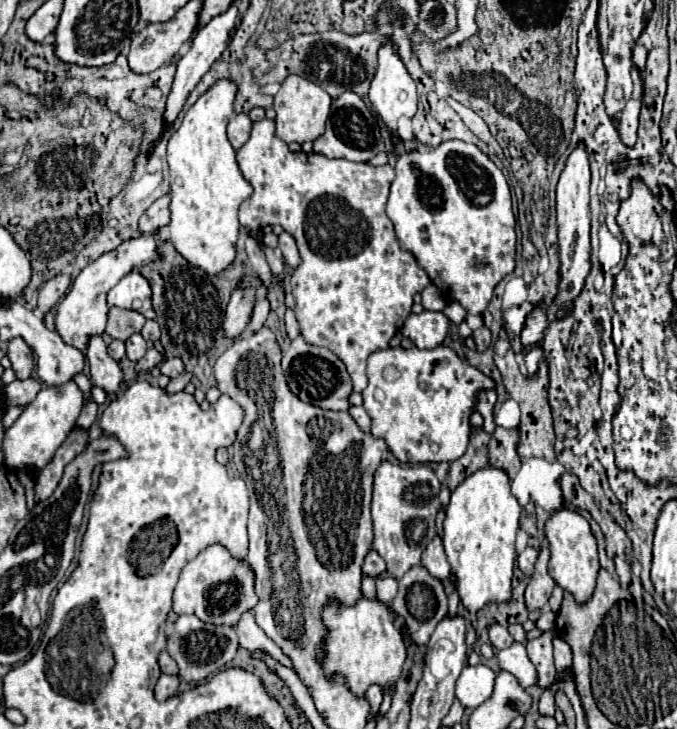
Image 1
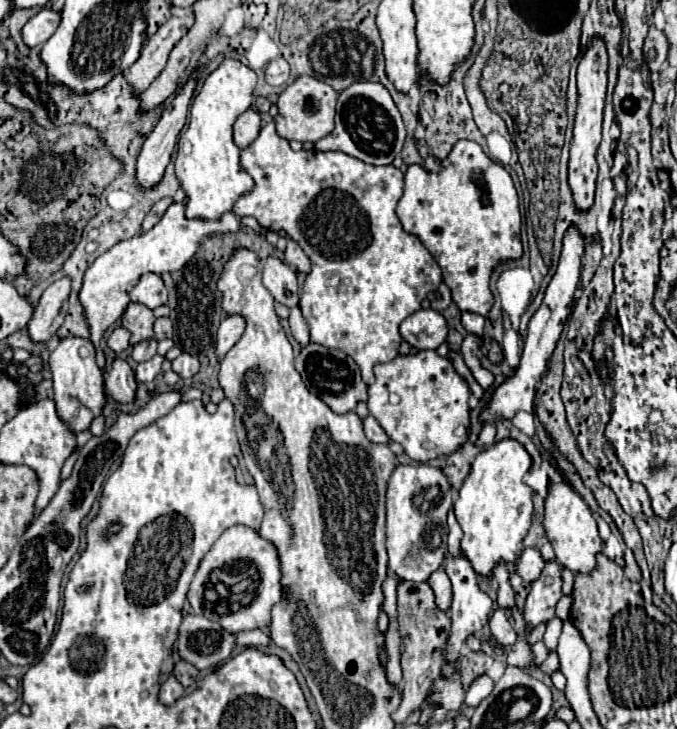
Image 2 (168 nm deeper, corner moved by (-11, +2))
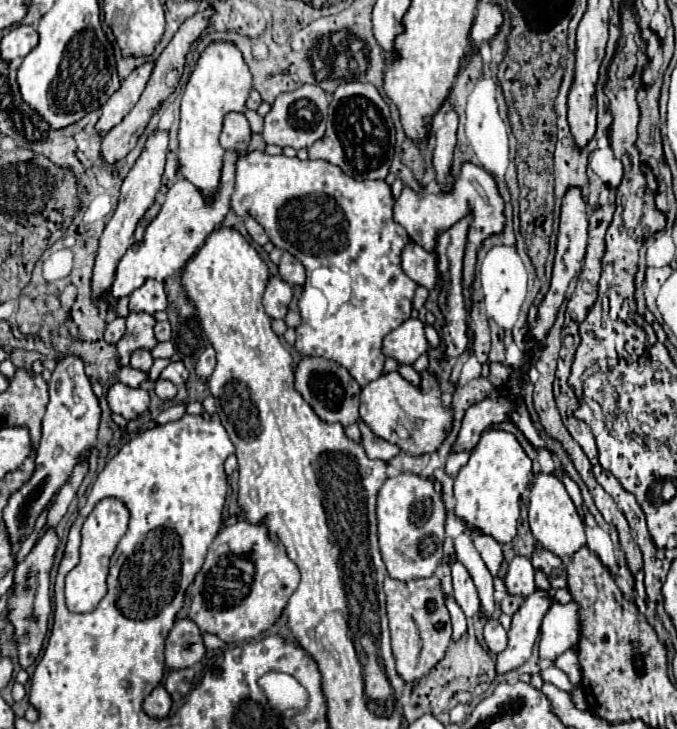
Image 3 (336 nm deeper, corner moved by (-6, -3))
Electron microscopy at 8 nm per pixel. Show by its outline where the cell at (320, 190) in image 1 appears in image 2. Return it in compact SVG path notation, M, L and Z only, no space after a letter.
M273 122L265 124L259 138L241 150L239 164L253 178L255 186L251 192L239 196L233 212L239 218L257 218L263 228L285 230L311 260L311 272L299 300L303 318L309 324L309 342L343 350L357 362L363 382L373 384L373 366L391 362L399 354L399 324L421 308L427 292L437 290L441 284L437 262L417 236L403 230L395 214L395 206L403 194L403 172L395 166L371 166L343 152L293 152L289 142L277 136Z

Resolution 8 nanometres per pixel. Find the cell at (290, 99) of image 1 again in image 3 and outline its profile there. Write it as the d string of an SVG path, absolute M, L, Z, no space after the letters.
M302 85L294 91L282 93L272 103L270 113L264 117L264 141L268 145L280 145L280 147L310 147L318 139L322 139L326 131L326 113L328 113L328 99L326 93L318 85Z

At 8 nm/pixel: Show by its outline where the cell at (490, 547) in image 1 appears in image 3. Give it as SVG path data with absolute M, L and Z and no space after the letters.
M488 429L486 433L482 433L478 447L474 447L470 461L456 475L456 483L454 483L456 517L460 517L468 529L478 529L482 535L490 535L502 545L510 543L516 537L516 527L518 527L518 519L520 519L520 497L528 489L530 473L532 473L532 461L524 453L524 449L516 441L516 437L506 431Z

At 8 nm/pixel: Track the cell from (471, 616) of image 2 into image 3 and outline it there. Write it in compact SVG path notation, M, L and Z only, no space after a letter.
M458 561L452 565L452 587L454 587L452 597L456 599L456 603L460 605L464 615L468 619L474 619L474 615L480 613L480 599L478 599L474 583L470 579L470 573Z

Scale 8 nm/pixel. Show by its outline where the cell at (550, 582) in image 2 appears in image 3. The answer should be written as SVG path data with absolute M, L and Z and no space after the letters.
M536 589L532 595L524 597L522 607L512 615L512 627L508 631L508 647L498 653L496 665L498 673L506 673L510 669L520 667L532 653L534 641L540 635L542 619L546 611L550 611L552 599L548 591Z

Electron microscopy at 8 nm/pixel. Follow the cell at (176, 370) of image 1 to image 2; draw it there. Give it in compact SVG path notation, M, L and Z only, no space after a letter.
M181 354L179 358L173 360L173 372L177 372L181 378L191 378L197 374L197 370L199 370L199 360L189 354Z

